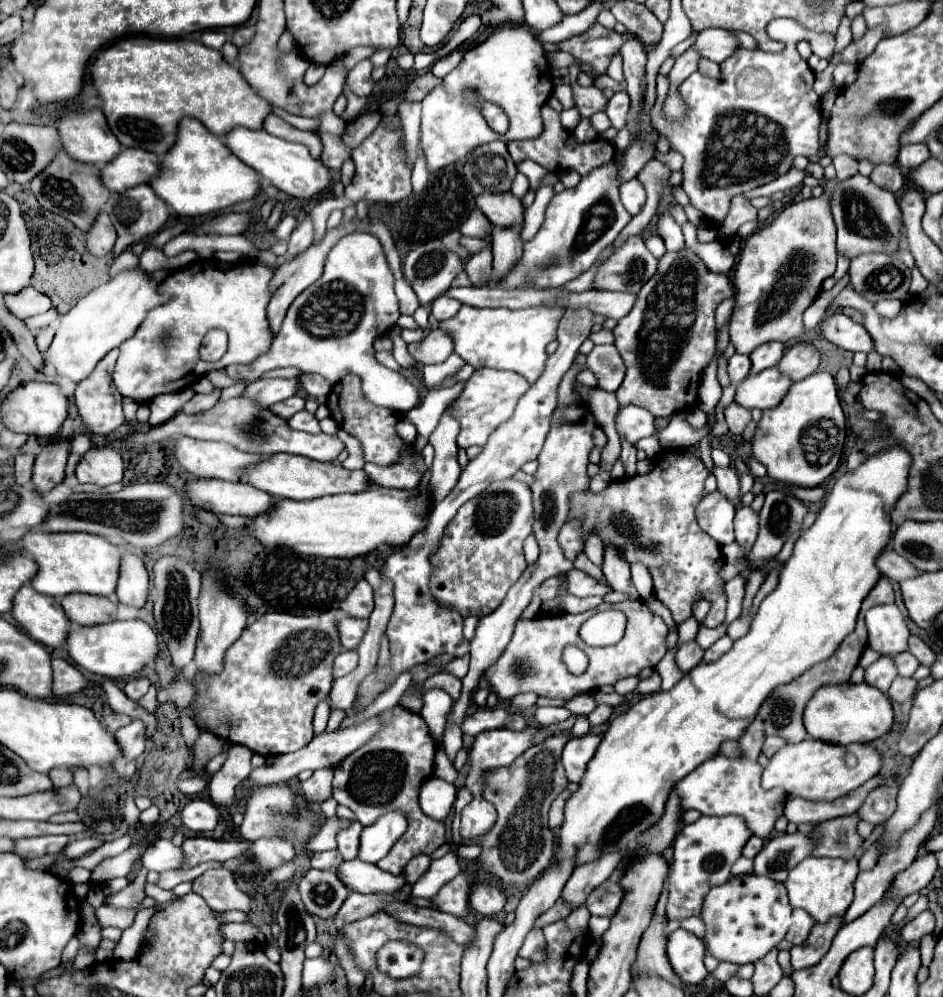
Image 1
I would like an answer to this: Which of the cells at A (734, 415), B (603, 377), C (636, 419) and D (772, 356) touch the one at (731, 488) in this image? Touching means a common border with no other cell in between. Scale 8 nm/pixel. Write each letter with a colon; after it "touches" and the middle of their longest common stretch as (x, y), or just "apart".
A: apart
B: apart
C: apart
D: apart

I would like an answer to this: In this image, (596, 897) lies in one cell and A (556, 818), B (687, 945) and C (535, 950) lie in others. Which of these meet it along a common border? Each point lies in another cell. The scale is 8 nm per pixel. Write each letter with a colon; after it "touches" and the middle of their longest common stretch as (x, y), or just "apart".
A: apart
B: apart
C: apart

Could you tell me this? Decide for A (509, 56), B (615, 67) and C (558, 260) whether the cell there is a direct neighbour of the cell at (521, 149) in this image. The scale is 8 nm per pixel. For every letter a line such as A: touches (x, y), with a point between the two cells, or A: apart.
A: touches (539, 132)
B: apart
C: touches (600, 165)

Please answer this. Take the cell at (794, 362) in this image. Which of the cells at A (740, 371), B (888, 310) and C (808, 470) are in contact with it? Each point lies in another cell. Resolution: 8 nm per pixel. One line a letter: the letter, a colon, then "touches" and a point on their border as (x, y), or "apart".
A: apart
B: apart
C: touches (806, 377)

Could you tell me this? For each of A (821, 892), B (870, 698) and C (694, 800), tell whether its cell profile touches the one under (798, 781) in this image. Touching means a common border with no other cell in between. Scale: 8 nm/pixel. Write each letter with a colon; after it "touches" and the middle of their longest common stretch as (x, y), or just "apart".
A: apart
B: touches (837, 744)
C: touches (771, 788)

